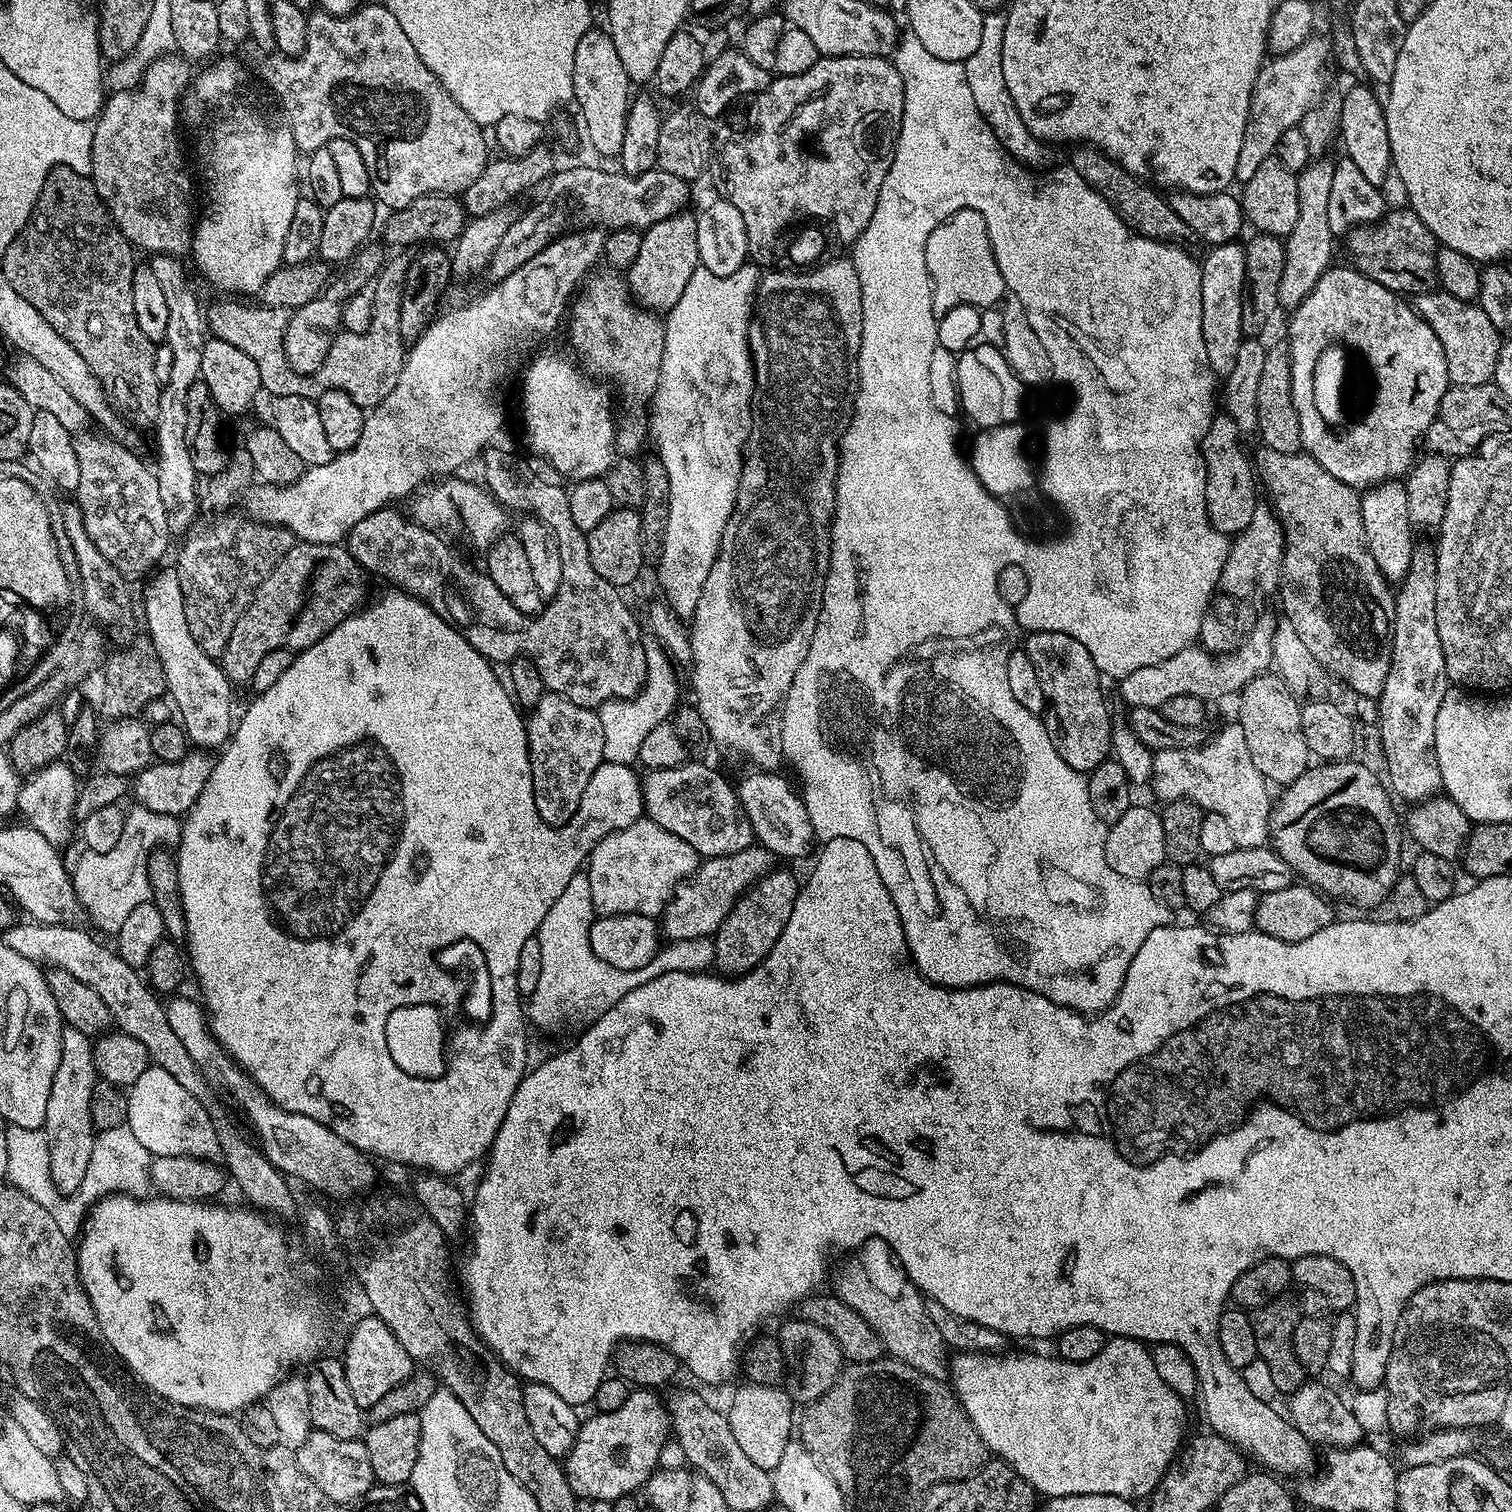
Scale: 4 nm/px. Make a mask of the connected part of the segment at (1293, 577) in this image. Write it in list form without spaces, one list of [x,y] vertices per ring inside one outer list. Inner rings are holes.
[[[1260,450],[1257,456],[1254,456],[1254,468],[1262,477],[1262,484],[1268,487],[1268,492],[1272,495],[1270,507],[1275,516],[1280,521],[1280,525],[1284,530],[1284,557],[1282,558],[1280,586],[1278,591],[1278,599],[1280,598],[1280,608],[1283,619],[1289,620],[1294,626],[1294,631],[1302,638],[1302,643],[1310,650],[1310,654],[1323,668],[1323,671],[1330,677],[1337,676],[1346,687],[1352,692],[1357,692],[1360,696],[1372,696],[1378,698],[1382,694],[1382,686],[1386,682],[1386,674],[1392,665],[1392,641],[1390,636],[1390,613],[1394,608],[1394,592],[1390,587],[1390,582],[1378,570],[1378,566],[1374,562],[1374,558],[1370,554],[1370,550],[1364,544],[1364,531],[1362,530],[1362,514],[1360,513],[1360,496],[1357,489],[1346,486],[1344,482],[1338,482],[1338,478],[1334,478],[1334,474],[1330,474],[1327,470],[1322,470],[1322,466],[1318,466],[1318,462],[1314,462],[1314,458],[1305,454],[1303,451],[1294,454],[1278,454]]]

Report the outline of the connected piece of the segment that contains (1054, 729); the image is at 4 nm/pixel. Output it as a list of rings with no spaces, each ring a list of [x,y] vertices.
[[[1058,632],[1027,633],[1028,641],[1022,650],[1034,662],[1034,674],[1038,674],[1038,686],[1042,686],[1046,711],[1042,716],[1042,728],[1047,732],[1054,750],[1076,772],[1087,774],[1109,759],[1113,751],[1113,717],[1108,717],[1108,704],[1104,701],[1104,688],[1100,685],[1102,674],[1090,658],[1090,650],[1074,638],[1066,638]]]

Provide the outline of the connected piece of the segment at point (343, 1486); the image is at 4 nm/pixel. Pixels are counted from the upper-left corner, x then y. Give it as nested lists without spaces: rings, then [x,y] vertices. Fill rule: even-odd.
[[[314,1430],[308,1435],[306,1442],[295,1449],[294,1455],[302,1474],[306,1474],[306,1478],[310,1478],[310,1482],[314,1482],[314,1486],[318,1486],[318,1490],[322,1490],[322,1494],[326,1494],[326,1498],[336,1504],[355,1504],[365,1499],[374,1487],[376,1475],[370,1466],[370,1454],[363,1439],[343,1440],[334,1438],[334,1434]]]

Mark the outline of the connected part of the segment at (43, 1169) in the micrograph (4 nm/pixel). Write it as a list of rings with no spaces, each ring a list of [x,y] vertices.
[[[11,1126],[9,1127],[8,1133],[6,1134],[6,1170],[8,1171],[8,1175],[6,1177],[7,1183],[11,1184],[13,1188],[17,1188],[18,1190],[22,1190],[26,1194],[30,1194],[30,1198],[34,1198],[34,1202],[39,1202],[41,1206],[45,1208],[45,1210],[50,1210],[50,1215],[53,1216],[54,1222],[58,1225],[58,1230],[62,1230],[62,1234],[66,1234],[69,1238],[76,1238],[81,1235],[82,1232],[82,1221],[86,1216],[86,1206],[91,1206],[96,1203],[97,1200],[100,1199],[101,1196],[106,1196],[109,1194],[129,1194],[131,1196],[138,1196],[141,1198],[147,1197],[150,1192],[150,1177],[152,1174],[152,1161],[154,1157],[151,1152],[146,1150],[146,1146],[142,1146],[142,1142],[138,1142],[138,1138],[134,1138],[134,1134],[130,1131],[127,1126],[121,1126],[118,1128],[106,1128],[103,1129],[97,1135],[96,1141],[94,1142],[94,1150],[90,1154],[90,1166],[86,1166],[86,1178],[82,1178],[82,1186],[78,1190],[78,1197],[80,1196],[80,1200],[72,1200],[76,1198],[69,1198],[65,1193],[61,1192],[59,1188],[57,1188],[56,1183],[52,1181],[52,1175],[50,1174],[50,1154],[48,1153],[48,1138],[44,1135],[43,1131],[38,1128],[23,1128],[22,1126]]]

